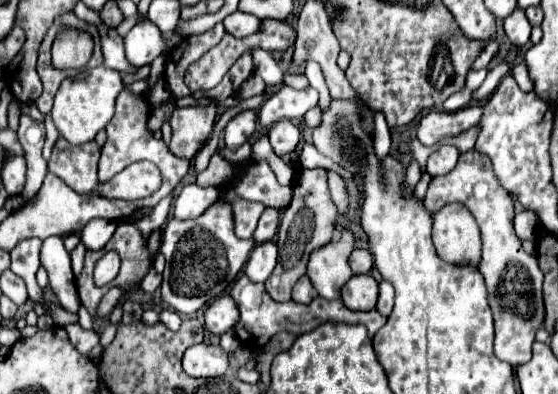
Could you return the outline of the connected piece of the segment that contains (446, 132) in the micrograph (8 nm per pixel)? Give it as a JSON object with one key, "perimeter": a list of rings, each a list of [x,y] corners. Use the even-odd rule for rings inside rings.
{"perimeter":[[[475,104],[465,106],[457,112],[433,110],[421,118],[419,128],[417,128],[417,138],[425,146],[433,146],[443,138],[457,136],[457,134],[469,130],[471,126],[479,124],[479,116],[481,116],[481,106],[475,106]]]}

